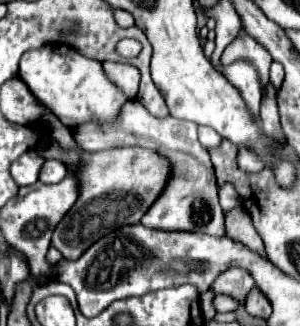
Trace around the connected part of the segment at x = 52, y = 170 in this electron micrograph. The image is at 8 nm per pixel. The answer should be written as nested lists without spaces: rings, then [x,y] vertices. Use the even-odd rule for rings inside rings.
[[[45,160],[43,168],[41,168],[41,174],[39,174],[39,180],[43,184],[57,184],[57,182],[61,182],[65,178],[65,174],[67,174],[67,168],[65,168],[63,162]]]

